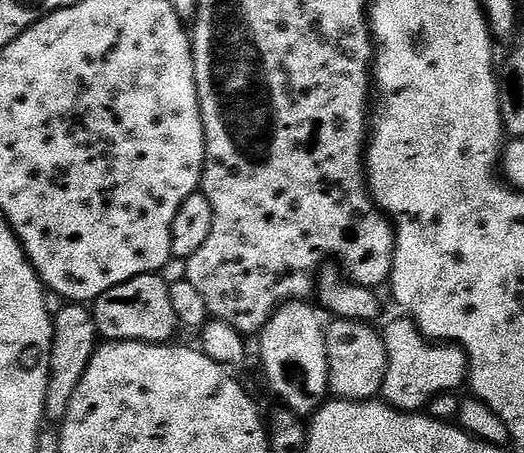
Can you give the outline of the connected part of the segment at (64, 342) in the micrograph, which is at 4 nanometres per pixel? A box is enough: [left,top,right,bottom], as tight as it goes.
[43,304,101,424]

